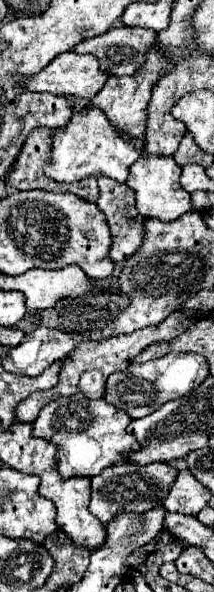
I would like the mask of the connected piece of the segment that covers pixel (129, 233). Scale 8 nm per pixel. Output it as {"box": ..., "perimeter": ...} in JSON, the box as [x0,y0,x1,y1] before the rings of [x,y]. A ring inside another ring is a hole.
{"box":[97,178,143,262],"perimeter":[[[99,178],[99,202],[97,206],[107,218],[111,228],[113,246],[111,260],[121,262],[129,258],[143,240],[143,218],[135,208],[135,196],[127,184],[115,184],[115,180]]]}

